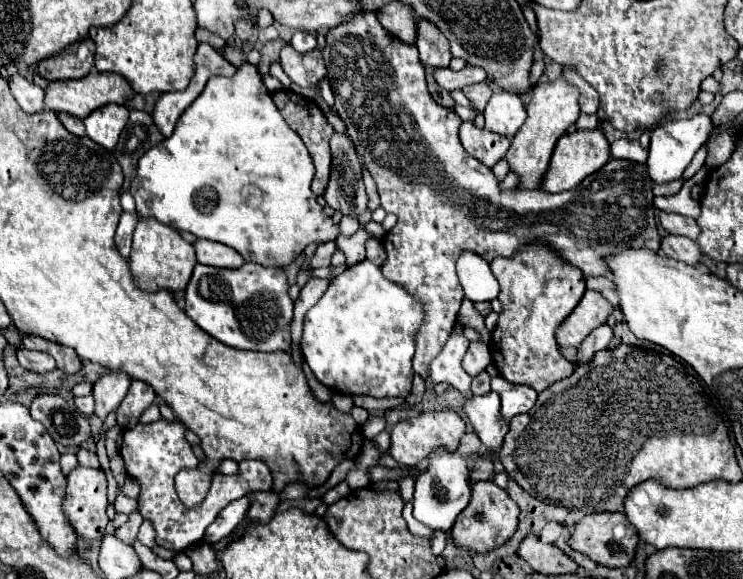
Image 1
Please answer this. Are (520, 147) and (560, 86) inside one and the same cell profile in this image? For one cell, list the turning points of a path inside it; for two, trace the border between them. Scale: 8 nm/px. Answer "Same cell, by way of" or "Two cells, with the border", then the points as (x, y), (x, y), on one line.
Same cell, by way of (535, 120), (545, 106)

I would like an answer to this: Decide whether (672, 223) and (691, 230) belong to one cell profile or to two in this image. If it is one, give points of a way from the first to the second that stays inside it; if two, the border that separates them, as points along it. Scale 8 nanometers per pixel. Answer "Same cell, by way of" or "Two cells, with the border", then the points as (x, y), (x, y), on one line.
Same cell, by way of (681, 229)

